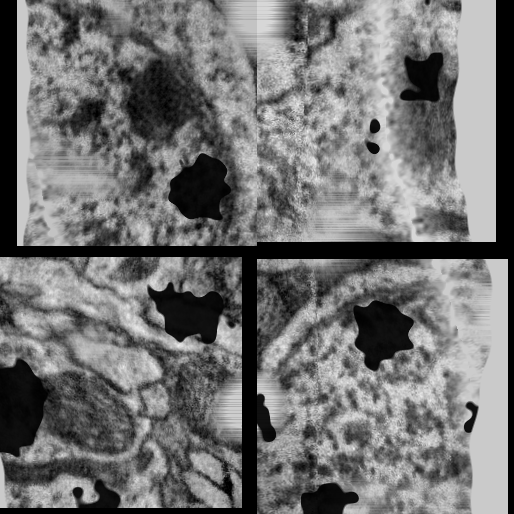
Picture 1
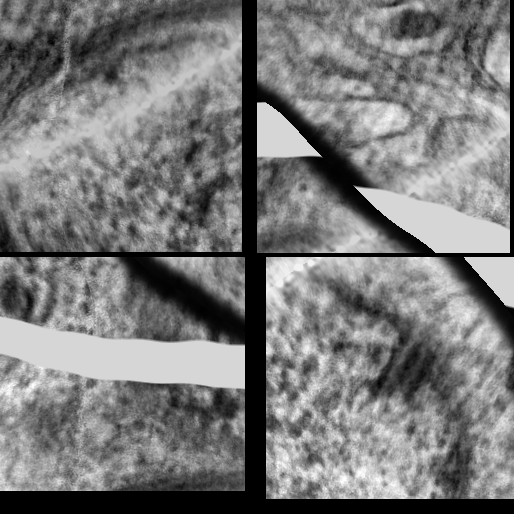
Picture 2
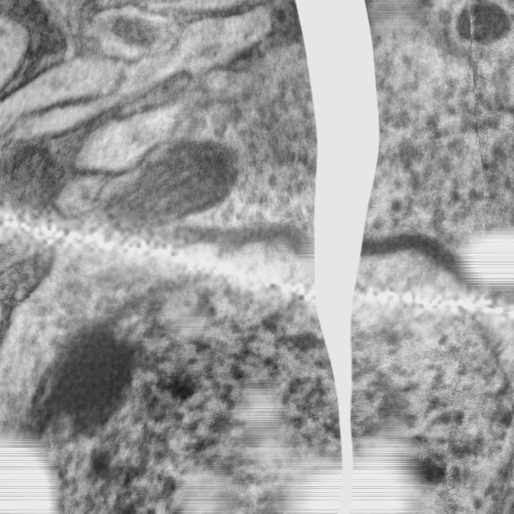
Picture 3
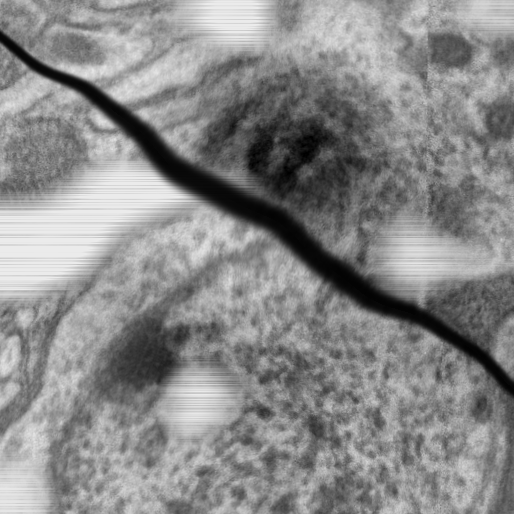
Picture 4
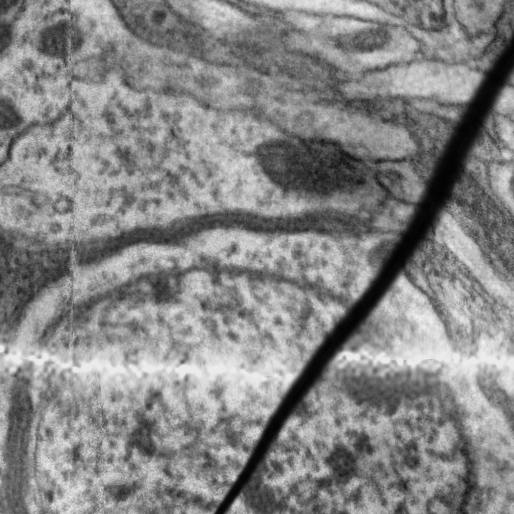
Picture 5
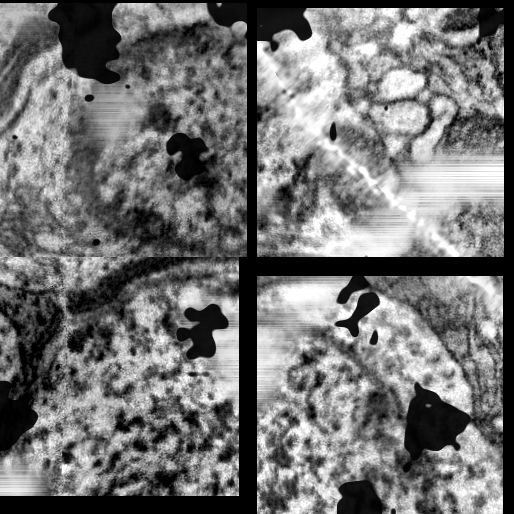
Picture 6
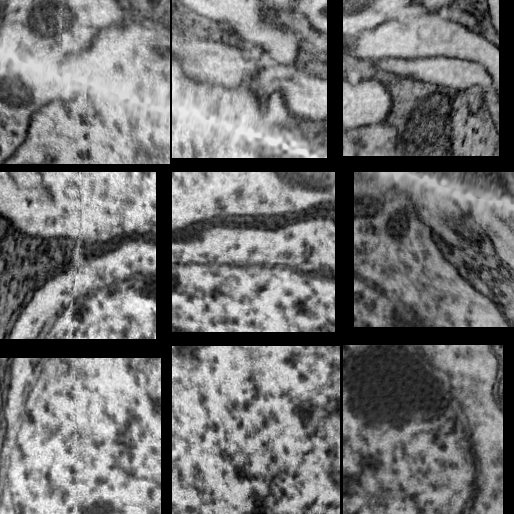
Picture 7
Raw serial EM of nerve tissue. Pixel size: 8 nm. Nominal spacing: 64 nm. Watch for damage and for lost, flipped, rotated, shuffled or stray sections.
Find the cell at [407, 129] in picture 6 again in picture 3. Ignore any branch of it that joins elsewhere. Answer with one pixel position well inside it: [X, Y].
[124, 145]

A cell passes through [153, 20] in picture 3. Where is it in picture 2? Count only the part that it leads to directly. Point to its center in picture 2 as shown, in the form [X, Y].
[406, 30]

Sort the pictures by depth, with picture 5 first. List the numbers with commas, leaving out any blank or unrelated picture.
5, 7, 3, 1, 4, 2, 6

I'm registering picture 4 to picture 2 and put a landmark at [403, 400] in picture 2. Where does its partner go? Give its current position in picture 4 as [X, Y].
[141, 389]

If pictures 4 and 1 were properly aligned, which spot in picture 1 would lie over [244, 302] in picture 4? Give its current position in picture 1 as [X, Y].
[66, 48]

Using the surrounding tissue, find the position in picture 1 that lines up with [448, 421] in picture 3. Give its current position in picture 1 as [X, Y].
[319, 433]

